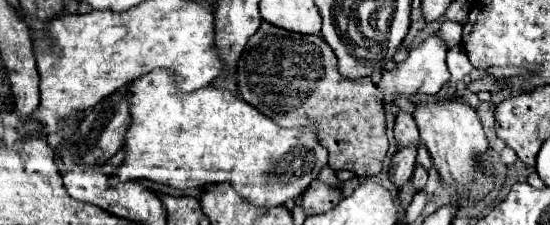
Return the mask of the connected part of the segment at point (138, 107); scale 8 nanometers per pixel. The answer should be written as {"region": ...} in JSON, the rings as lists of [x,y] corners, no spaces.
{"region":[[[153,70],[129,86],[131,124],[123,144],[125,158],[123,164],[111,174],[113,182],[151,180],[177,190],[201,188],[213,182],[231,182],[235,192],[243,196],[245,202],[261,208],[273,208],[285,204],[289,198],[301,196],[317,178],[319,170],[327,164],[327,150],[317,142],[313,128],[281,128],[245,100],[235,98],[231,92],[215,86],[181,94],[169,74],[169,70]]]}

